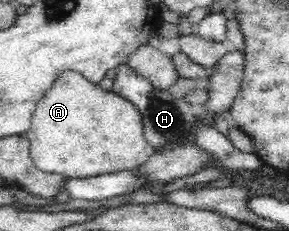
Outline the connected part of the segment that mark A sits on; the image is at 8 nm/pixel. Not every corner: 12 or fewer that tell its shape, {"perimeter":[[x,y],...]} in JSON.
{"perimeter":[[66,71],[38,101],[34,166],[66,179],[151,155],[138,108]]}

